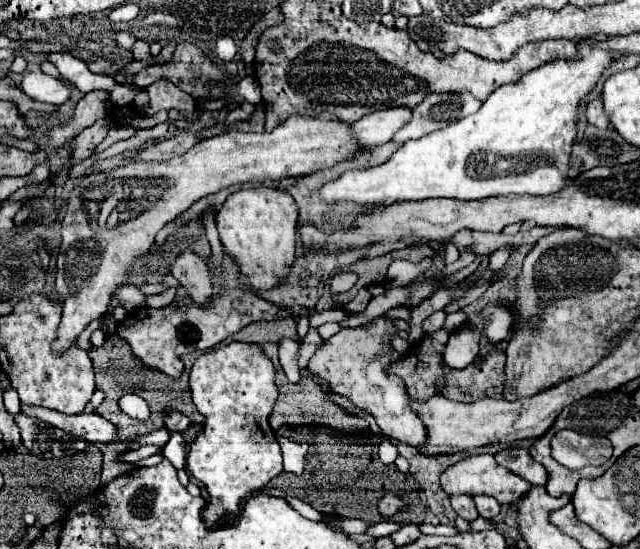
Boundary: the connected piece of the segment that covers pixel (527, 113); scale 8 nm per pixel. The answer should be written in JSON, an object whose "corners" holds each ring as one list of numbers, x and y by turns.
{"corners":[[578,48,576,60,558,58,556,62,524,74,516,86,502,86,494,90,476,114,460,118,450,126,430,132,418,140,402,144,384,164,364,170,346,170,336,180,326,182,318,196,326,204,354,202,360,206,392,204,392,202,418,202,428,198,456,198,456,200,480,200,488,196,508,194,554,194,566,186,566,170,570,146,576,138,576,108,580,100,594,88,604,68,618,58,618,54,600,48]]}

